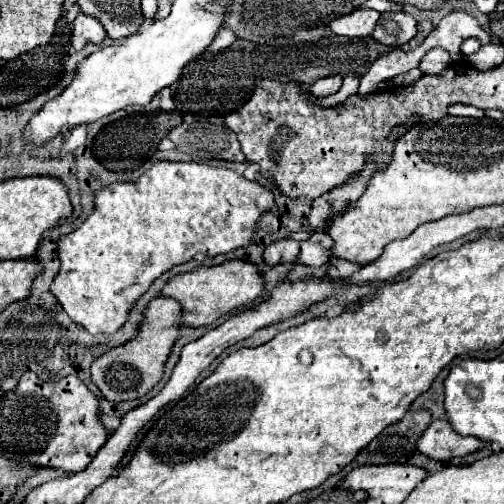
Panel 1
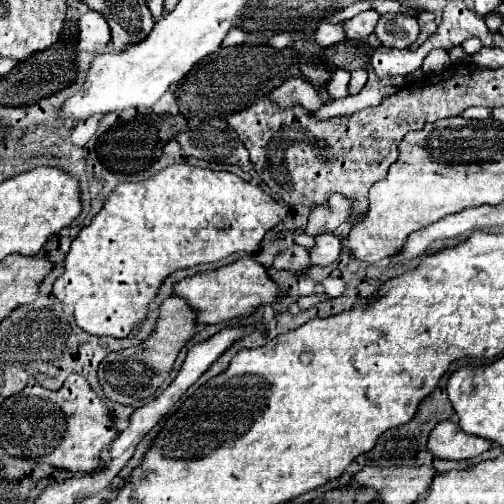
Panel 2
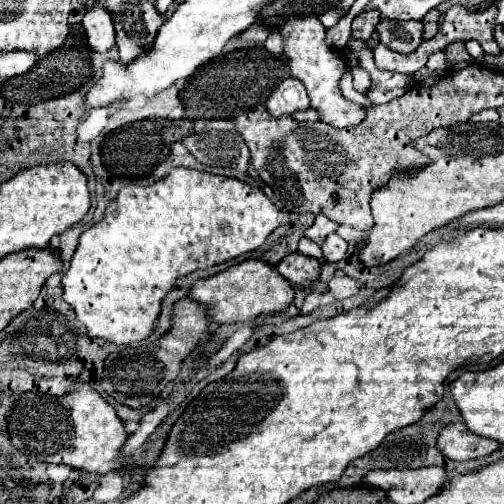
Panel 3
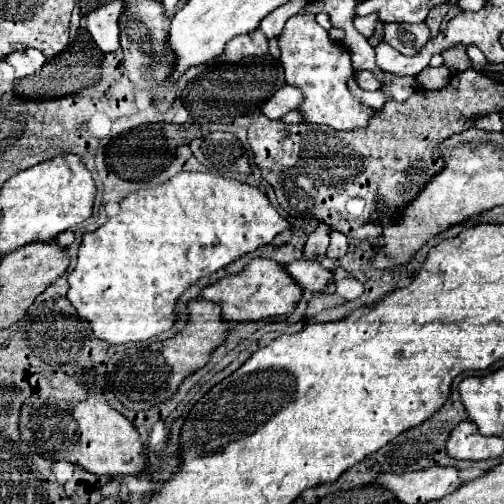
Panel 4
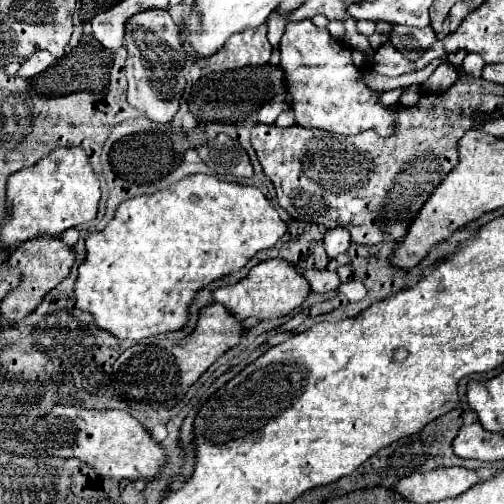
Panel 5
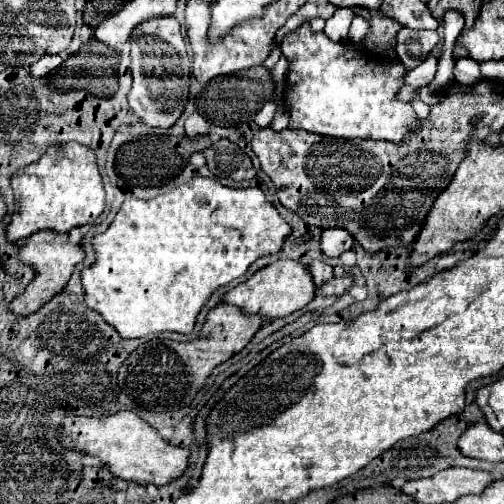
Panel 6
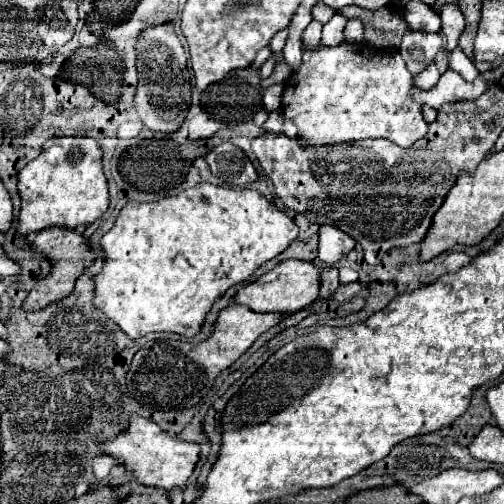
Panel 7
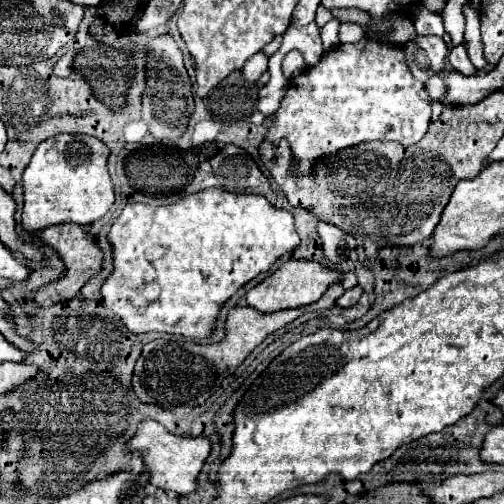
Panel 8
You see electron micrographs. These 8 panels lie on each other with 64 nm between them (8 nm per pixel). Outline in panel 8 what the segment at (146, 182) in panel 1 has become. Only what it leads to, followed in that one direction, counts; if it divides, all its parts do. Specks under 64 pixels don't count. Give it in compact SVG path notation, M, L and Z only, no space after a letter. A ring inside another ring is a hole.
M206 188L206 190L200 190L200 192L188 194L188 196L184 196L184 200L178 200L178 202L168 204L168 206L148 206L148 204L140 204L140 202L130 202L130 204L126 204L122 214L114 222L114 226L108 234L108 240L110 240L110 246L112 246L114 270L106 276L106 280L100 286L102 306L108 308L112 314L116 314L122 320L122 324L126 328L130 328L132 334L144 334L144 332L156 330L156 332L168 332L168 334L182 334L182 336L188 336L188 338L206 338L206 336L210 336L210 332L214 328L214 320L218 316L218 308L240 286L250 282L260 272L266 272L274 264L274 260L278 260L286 252L292 252L300 244L300 238L298 238L296 228L294 228L294 218L288 210L278 210L276 206L272 206L260 194L236 194L236 192L228 192L228 190L222 190L222 188Z

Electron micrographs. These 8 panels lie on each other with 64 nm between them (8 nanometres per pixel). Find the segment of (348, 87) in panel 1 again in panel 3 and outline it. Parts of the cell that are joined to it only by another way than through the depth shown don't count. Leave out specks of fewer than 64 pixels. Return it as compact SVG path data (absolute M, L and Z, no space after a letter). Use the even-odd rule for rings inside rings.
M360 66L352 68L350 72L352 72L354 88L356 88L358 92L368 90L368 86L370 86L370 74L368 74L364 68L360 68ZM286 78L282 84L270 94L266 108L270 110L272 116L282 116L282 114L294 114L300 110L308 110L308 96L304 84L300 84L296 78Z

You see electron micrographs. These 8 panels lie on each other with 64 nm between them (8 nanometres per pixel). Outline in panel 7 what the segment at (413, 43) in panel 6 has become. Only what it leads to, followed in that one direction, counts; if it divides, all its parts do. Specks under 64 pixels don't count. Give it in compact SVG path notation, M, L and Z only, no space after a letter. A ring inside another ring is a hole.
M408 30L402 38L402 44L398 48L398 54L404 58L406 68L416 74L426 68L428 62L434 60L434 56L444 50L446 42L440 34L428 34L428 32L412 32Z

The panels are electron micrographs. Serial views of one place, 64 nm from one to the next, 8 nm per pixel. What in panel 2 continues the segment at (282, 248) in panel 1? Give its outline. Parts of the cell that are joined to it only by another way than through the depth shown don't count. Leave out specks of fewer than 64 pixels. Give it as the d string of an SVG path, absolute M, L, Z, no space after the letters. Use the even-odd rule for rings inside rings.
M292 244L290 248L278 252L274 256L274 264L272 268L276 270L290 270L290 272L302 272L310 266L310 258L308 258L308 252L304 246L298 246L298 244Z

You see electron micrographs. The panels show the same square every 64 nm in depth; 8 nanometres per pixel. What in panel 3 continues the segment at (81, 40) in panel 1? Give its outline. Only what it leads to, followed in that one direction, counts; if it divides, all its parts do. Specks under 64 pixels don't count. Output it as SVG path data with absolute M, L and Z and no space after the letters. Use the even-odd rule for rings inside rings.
M92 8L82 18L86 42L92 52L106 52L114 46L114 26L106 8Z

